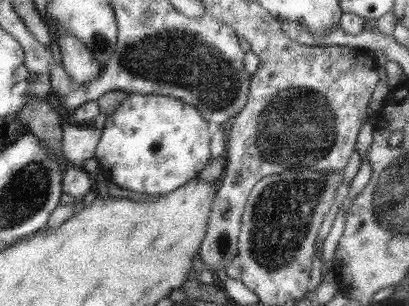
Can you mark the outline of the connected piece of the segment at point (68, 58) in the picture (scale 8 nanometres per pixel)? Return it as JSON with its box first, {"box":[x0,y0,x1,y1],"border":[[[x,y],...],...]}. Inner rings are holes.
{"box":[58,34,102,85],"border":[[[59,34],[58,45],[62,54],[61,66],[76,85],[92,83],[100,77],[102,64],[76,38]]]}

